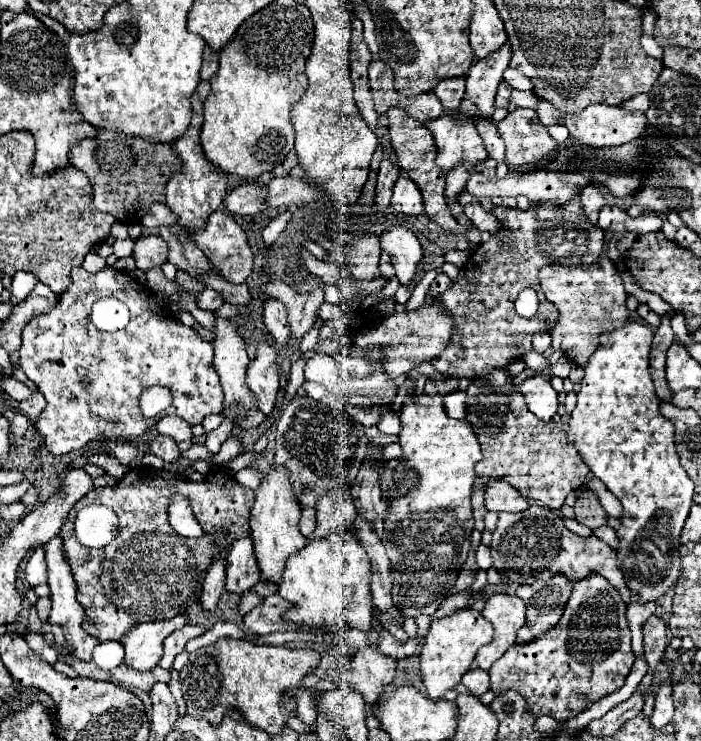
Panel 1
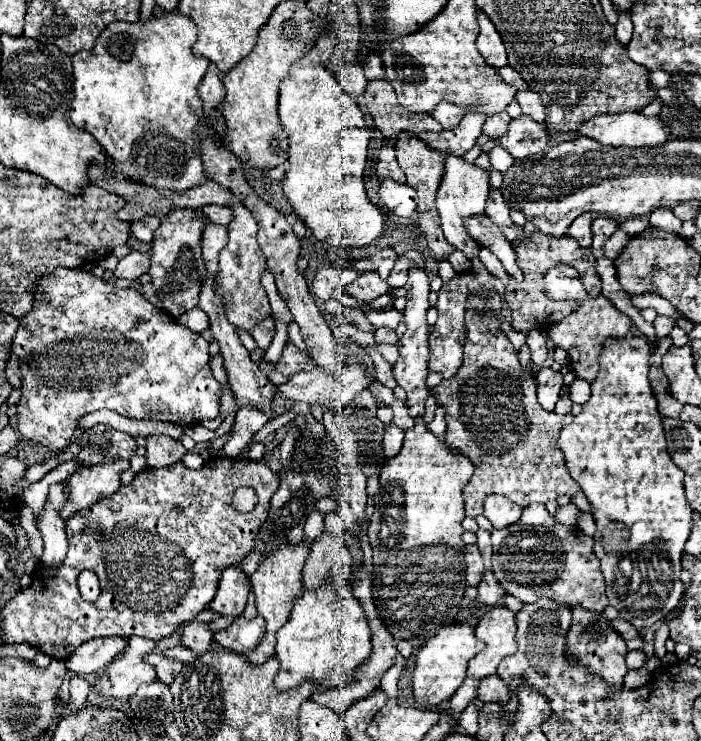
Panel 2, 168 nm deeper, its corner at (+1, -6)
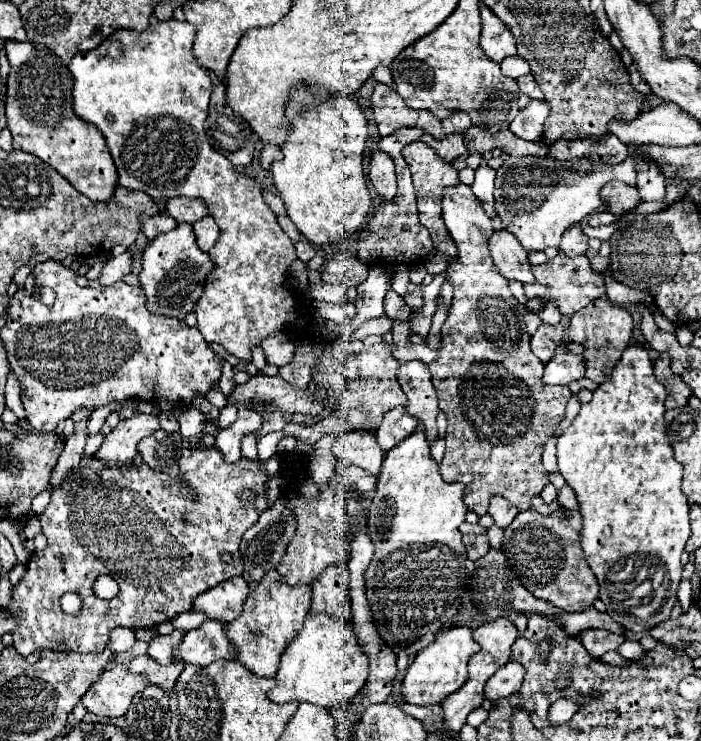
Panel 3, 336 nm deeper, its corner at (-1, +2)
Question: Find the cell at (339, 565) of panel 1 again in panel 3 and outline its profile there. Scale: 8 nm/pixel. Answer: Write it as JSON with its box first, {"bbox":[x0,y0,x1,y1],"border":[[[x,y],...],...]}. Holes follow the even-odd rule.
{"bbox":[268,612,370,708],"border":[[[308,612],[300,632],[290,640],[282,652],[276,686],[268,692],[272,702],[312,702],[324,708],[342,708],[364,686],[370,664],[358,636],[354,636],[352,622],[342,624],[328,612]]]}

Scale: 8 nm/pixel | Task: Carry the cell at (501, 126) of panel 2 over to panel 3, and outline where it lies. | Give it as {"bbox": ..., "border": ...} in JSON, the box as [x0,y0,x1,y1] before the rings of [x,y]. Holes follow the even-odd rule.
{"bbox":[466,126,496,152],"border":[[[470,126],[466,132],[466,140],[468,140],[468,150],[470,152],[490,152],[496,144],[494,144],[494,136],[492,132],[478,128],[478,126]]]}

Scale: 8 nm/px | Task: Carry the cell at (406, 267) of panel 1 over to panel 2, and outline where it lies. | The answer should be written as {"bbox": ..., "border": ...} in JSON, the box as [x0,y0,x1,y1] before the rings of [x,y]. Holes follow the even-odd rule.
{"bbox":[394,270,430,416],"border":[[[410,270],[408,274],[408,284],[406,284],[406,334],[398,340],[400,346],[400,358],[394,364],[394,378],[400,388],[406,390],[406,406],[410,410],[410,416],[422,416],[424,414],[424,404],[428,398],[428,388],[426,388],[426,376],[428,376],[428,322],[426,322],[426,312],[430,308],[428,304],[428,294],[430,294],[430,282],[424,270]]]}

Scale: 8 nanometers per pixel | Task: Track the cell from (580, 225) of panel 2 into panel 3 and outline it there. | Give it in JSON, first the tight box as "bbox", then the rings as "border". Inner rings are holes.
{"bbox":[560,224,588,258],"border":[[[576,224],[574,228],[566,230],[566,236],[562,236],[560,242],[560,250],[570,258],[580,256],[588,250],[588,236],[582,232],[582,224]]]}

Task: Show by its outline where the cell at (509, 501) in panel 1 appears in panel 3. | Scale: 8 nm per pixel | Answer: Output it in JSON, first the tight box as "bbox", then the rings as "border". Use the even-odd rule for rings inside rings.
{"bbox":[488,496,518,528],"border":[[[494,496],[494,498],[490,498],[488,514],[494,518],[496,526],[506,528],[514,520],[514,516],[518,514],[518,508],[514,508],[504,496]]]}

